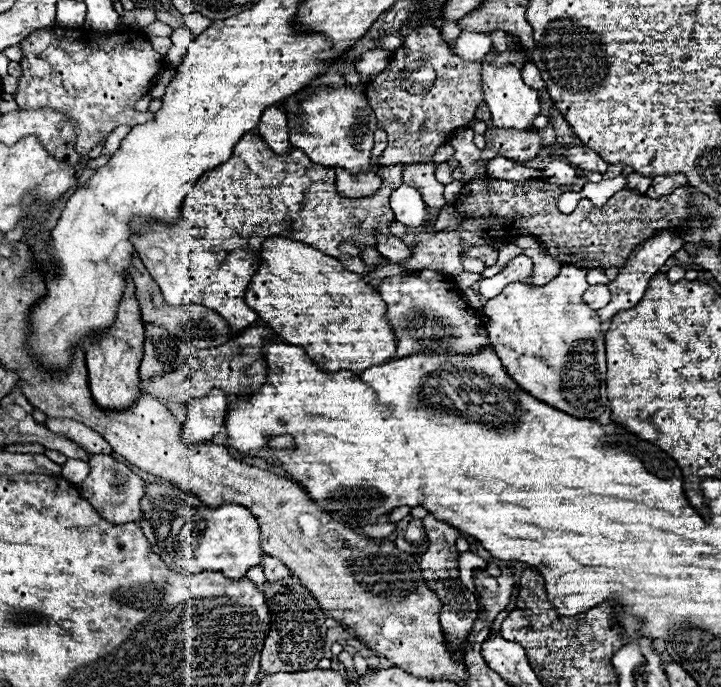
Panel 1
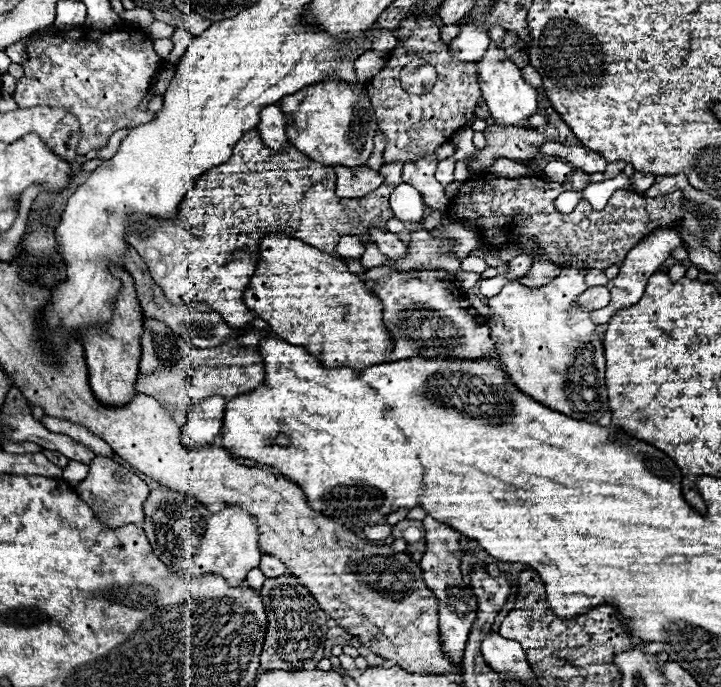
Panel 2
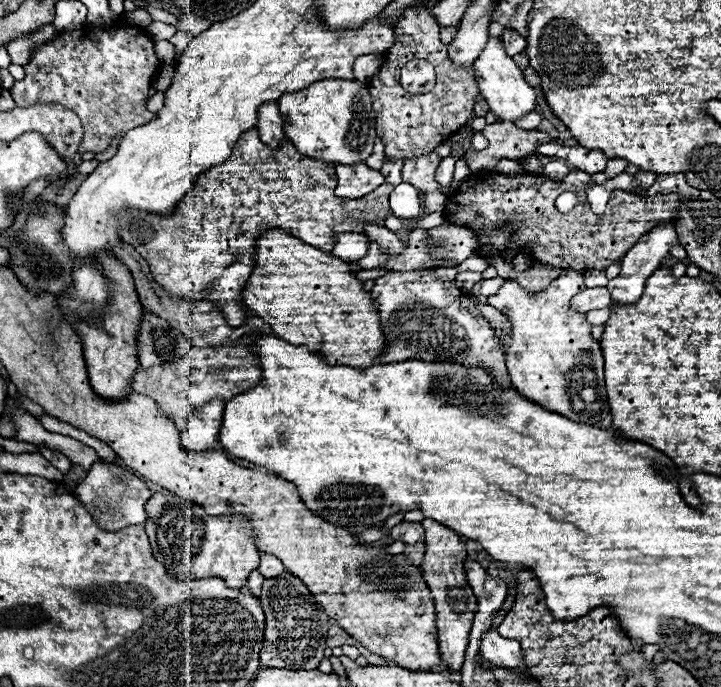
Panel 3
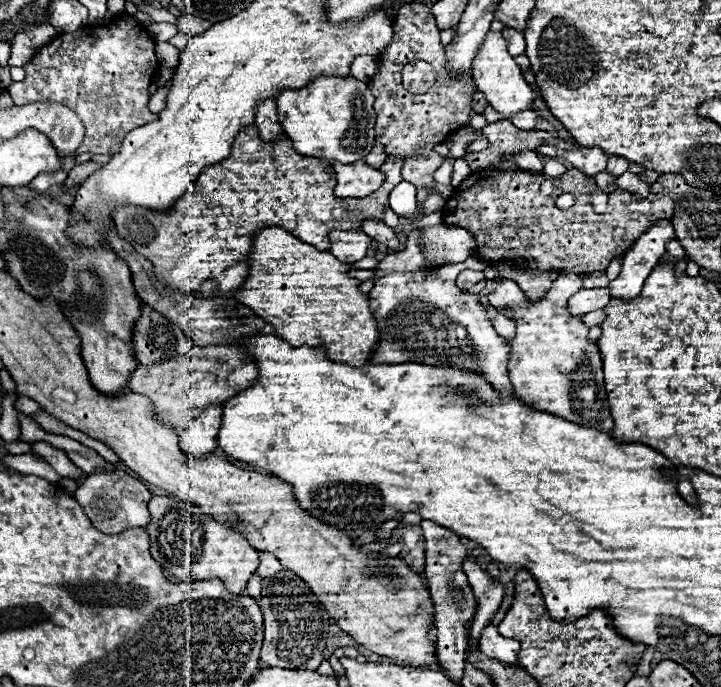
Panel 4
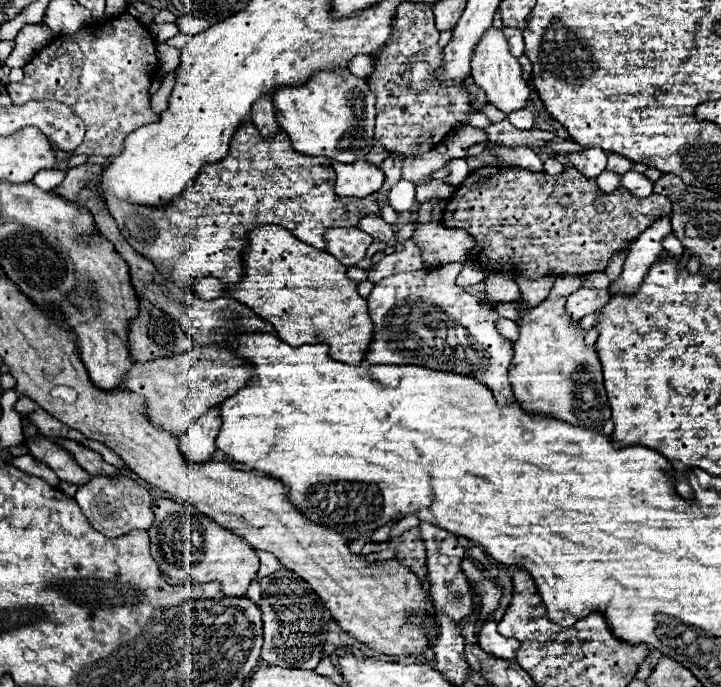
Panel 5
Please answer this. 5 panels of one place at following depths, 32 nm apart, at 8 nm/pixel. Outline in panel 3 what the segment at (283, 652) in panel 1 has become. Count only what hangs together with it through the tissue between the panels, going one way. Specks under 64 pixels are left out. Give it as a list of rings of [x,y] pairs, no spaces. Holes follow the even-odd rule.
[[[282,572],[274,578],[266,578],[262,584],[260,604],[266,616],[266,632],[264,632],[262,652],[260,652],[262,668],[316,670],[324,658],[328,614],[310,594],[306,584],[302,584],[302,580],[298,580],[290,572]],[[266,598],[268,598],[268,604],[266,604]],[[266,652],[278,652],[278,656],[266,656]]]

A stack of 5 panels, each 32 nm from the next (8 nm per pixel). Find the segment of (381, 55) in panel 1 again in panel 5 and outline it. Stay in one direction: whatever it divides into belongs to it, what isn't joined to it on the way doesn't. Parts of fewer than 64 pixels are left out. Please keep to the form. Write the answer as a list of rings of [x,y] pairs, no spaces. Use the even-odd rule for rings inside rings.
[[[360,54],[360,56],[354,56],[350,62],[348,62],[348,68],[350,72],[354,72],[354,76],[358,78],[368,78],[374,70],[374,62],[372,62],[372,56],[368,54]]]

